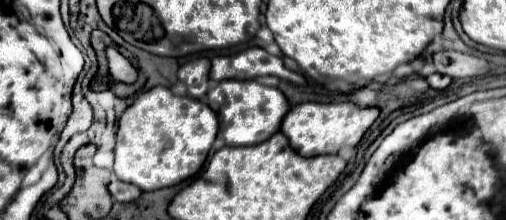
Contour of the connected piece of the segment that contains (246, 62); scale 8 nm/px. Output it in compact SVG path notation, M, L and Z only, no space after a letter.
M249 47L235 55L219 55L211 59L211 79L225 81L225 79L257 79L263 75L275 75L285 79L293 85L305 85L301 73L289 71L283 65L281 57L269 55L261 47Z

